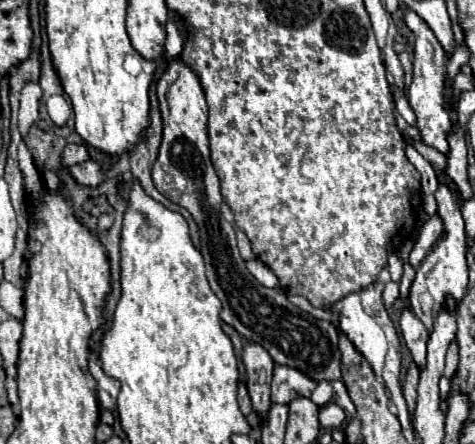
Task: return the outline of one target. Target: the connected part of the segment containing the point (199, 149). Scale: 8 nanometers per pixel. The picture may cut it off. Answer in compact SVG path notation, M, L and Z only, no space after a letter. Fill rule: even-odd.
M170 59L166 73L158 81L158 101L162 113L162 145L152 169L156 189L172 203L188 209L200 231L200 253L212 291L222 301L220 319L232 325L248 343L266 347L274 363L294 367L306 377L320 381L342 379L342 355L338 349L338 329L334 323L316 319L288 301L282 289L268 289L246 269L236 247L236 231L222 213L220 181L210 161L208 105L198 77L180 61Z

